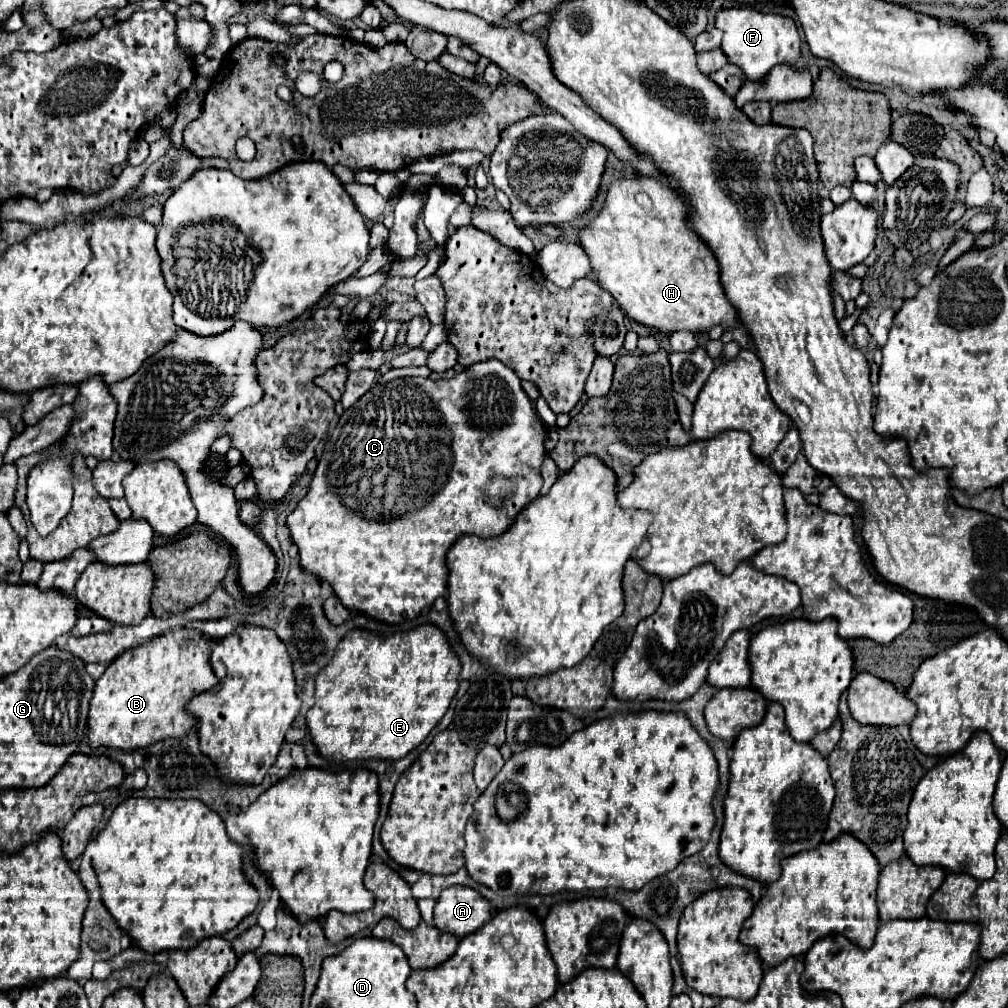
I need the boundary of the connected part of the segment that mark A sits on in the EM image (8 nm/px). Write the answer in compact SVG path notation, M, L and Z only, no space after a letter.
M449 886L441 892L435 904L433 924L455 936L467 936L481 928L491 918L489 900L469 886Z

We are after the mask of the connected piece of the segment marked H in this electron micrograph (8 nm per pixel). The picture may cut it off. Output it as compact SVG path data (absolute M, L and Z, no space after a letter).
M651 176L617 178L607 190L605 204L597 218L579 230L579 242L591 260L599 286L615 298L631 320L659 332L707 332L707 328L715 324L721 324L725 330L739 326L735 308L721 288L719 264L713 252L687 226L685 204L667 184L651 180Z

